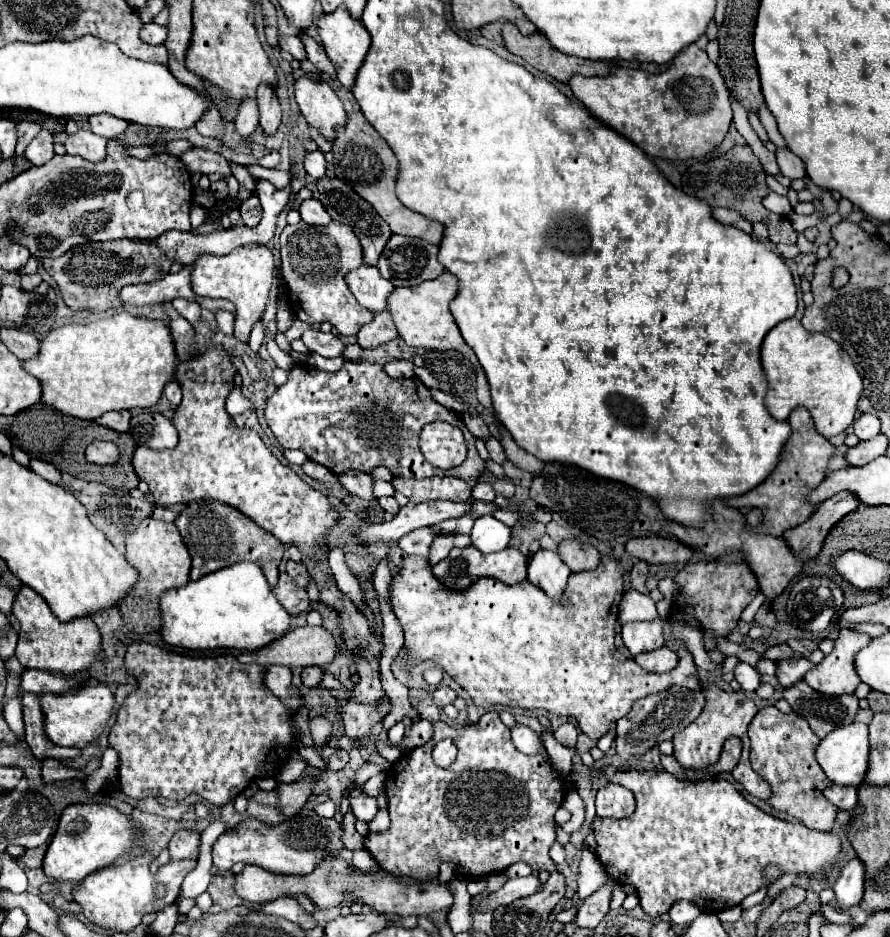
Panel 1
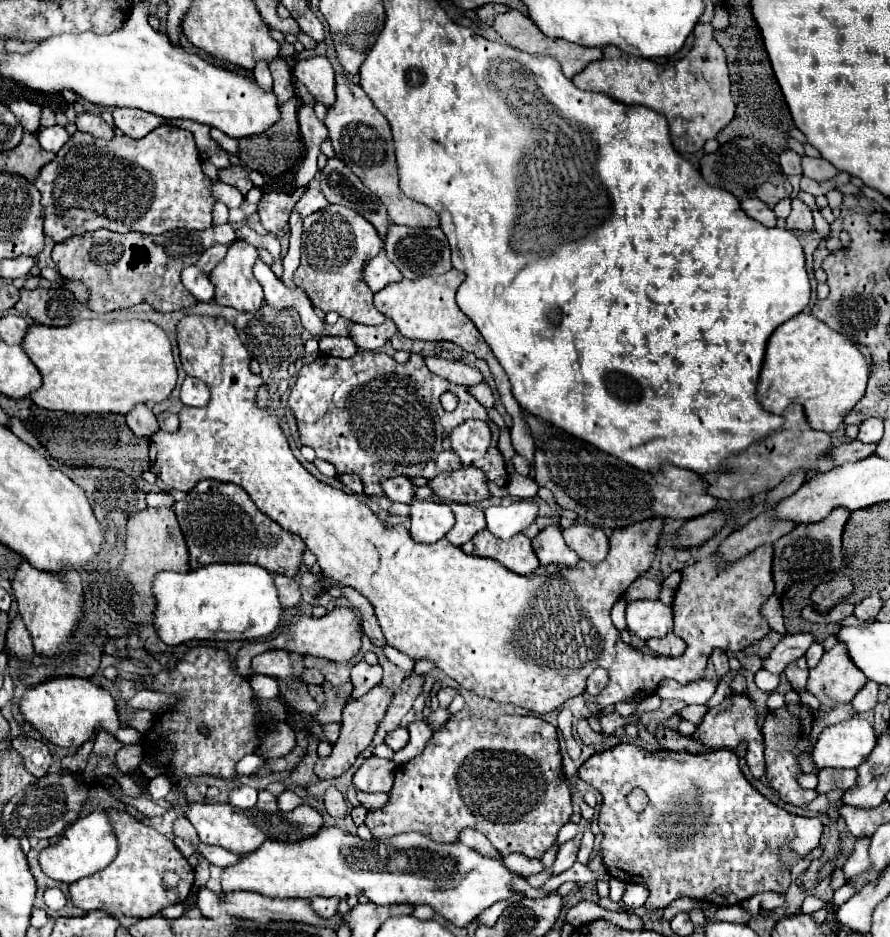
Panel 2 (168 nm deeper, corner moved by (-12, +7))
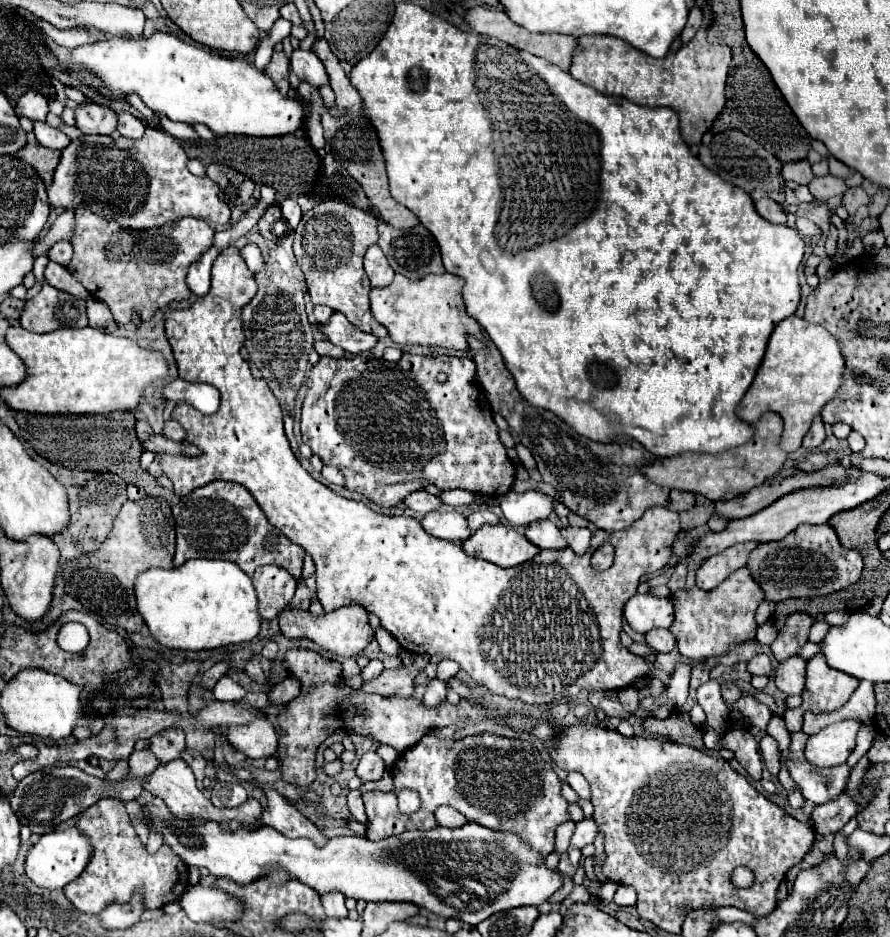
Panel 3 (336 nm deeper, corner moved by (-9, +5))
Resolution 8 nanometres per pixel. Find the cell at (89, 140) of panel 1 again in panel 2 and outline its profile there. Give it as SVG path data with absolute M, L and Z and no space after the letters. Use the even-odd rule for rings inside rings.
M80 112L76 116L76 126L78 126L80 132L88 132L88 134L92 134L96 138L106 138L106 140L114 138L114 128L108 126L100 118L100 114L94 114L94 112Z

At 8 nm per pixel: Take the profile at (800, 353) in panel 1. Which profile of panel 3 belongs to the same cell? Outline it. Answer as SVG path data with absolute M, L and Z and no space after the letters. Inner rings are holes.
M789 316L773 330L757 376L743 396L743 402L737 406L737 416L745 422L757 422L769 410L781 414L785 422L781 448L793 454L801 448L813 418L821 414L829 400L837 398L843 380L845 358L837 338L833 338L821 324L809 324L799 316Z

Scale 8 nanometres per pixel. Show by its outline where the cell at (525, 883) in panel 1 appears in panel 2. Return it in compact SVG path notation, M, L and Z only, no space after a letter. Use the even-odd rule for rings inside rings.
M568 840L560 846L560 852L558 852L558 858L554 862L554 874L562 874L564 870L568 870L574 862L576 862L576 856L578 856L578 844L574 840Z

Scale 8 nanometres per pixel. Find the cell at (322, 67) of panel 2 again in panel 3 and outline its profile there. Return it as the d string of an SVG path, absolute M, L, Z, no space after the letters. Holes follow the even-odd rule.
M299 48L293 50L291 70L299 76L299 80L305 80L317 88L323 88L325 84L329 84L325 66L321 64L321 60L311 50L299 50Z

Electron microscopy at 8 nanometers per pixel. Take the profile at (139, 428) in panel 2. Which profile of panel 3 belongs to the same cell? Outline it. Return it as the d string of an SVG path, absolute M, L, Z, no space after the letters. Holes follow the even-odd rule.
M151 434L151 436L143 438L141 444L145 450L157 452L157 454L191 454L191 456L197 454L197 448L185 448L185 446L181 446L181 442L173 442L169 438L165 438L163 434Z

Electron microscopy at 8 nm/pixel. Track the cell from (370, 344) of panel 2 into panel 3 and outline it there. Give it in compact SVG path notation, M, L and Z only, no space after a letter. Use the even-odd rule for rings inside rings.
M333 312L329 324L327 322L321 324L321 330L327 334L327 338L333 344L337 344L339 348L343 348L345 352L351 352L351 354L369 352L377 344L377 338L373 334L361 332L341 312Z

